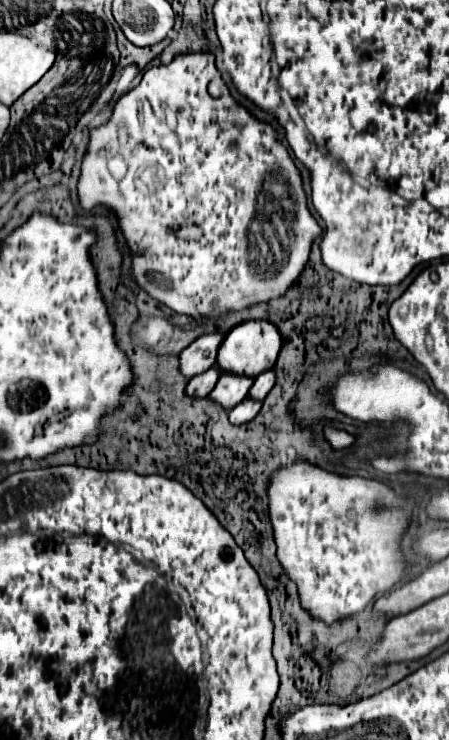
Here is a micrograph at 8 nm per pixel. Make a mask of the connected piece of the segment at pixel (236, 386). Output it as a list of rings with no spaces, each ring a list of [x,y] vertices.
[[[222,374],[218,384],[214,386],[214,390],[210,392],[210,398],[224,408],[234,408],[238,402],[242,402],[248,396],[252,384],[254,384],[252,376]]]

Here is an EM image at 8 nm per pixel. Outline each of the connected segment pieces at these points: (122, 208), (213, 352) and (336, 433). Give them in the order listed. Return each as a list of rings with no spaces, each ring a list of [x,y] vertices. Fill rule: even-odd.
[[[186,54],[186,56],[174,58],[168,66],[148,68],[144,72],[142,82],[116,102],[116,108],[114,108],[110,120],[104,126],[92,130],[90,146],[88,146],[88,150],[84,154],[84,162],[82,162],[78,198],[80,198],[80,206],[84,210],[92,210],[96,204],[104,204],[118,212],[120,228],[124,232],[124,238],[126,238],[130,250],[134,252],[132,270],[134,270],[134,278],[140,284],[140,288],[144,288],[152,298],[166,304],[174,312],[190,314],[190,316],[220,316],[224,310],[242,310],[252,304],[282,296],[288,290],[288,286],[298,278],[298,274],[304,270],[304,264],[308,262],[308,254],[310,254],[310,244],[322,232],[318,222],[312,218],[312,214],[306,206],[300,172],[294,168],[294,162],[292,162],[288,150],[278,142],[276,132],[268,124],[256,120],[248,110],[244,110],[242,106],[238,106],[232,100],[228,88],[224,86],[222,78],[214,66],[212,54]],[[118,156],[122,156],[126,160],[126,172],[122,178],[116,176]],[[188,226],[198,226],[202,230],[202,238],[188,238],[190,234],[180,232],[182,228],[188,228]]]
[[[222,332],[204,334],[198,340],[194,340],[180,354],[180,372],[186,378],[192,378],[192,376],[202,374],[208,368],[212,368],[216,364],[216,356],[218,356],[218,348],[220,348],[222,340],[224,340]]]
[[[326,428],[326,440],[332,444],[332,448],[340,450],[340,448],[346,448],[354,442],[354,438],[348,434],[348,432],[342,432],[342,430],[332,430],[332,428]]]

